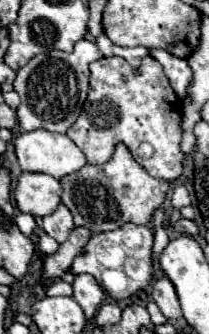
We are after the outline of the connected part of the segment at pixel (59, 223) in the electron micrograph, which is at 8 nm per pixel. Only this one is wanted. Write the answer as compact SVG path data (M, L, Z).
M61 203L55 213L51 213L51 215L47 215L47 217L41 219L41 227L43 227L43 231L45 231L49 237L53 237L57 243L63 243L63 241L69 237L69 233L73 231L75 225L73 225L71 211Z

